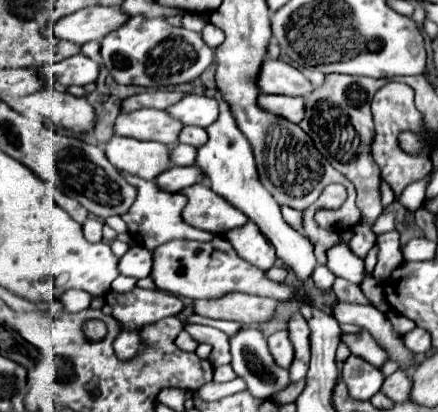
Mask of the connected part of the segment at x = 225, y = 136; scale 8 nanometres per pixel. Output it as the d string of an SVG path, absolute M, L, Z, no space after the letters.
M216 90L214 98L220 104L220 116L218 116L216 124L210 124L206 128L210 138L204 146L198 148L196 166L204 174L208 174L210 188L214 192L224 196L230 204L234 204L234 208L238 208L242 214L246 214L248 220L252 220L260 228L260 232L276 248L276 256L280 262L284 262L284 268L292 270L296 274L298 284L304 286L310 280L310 276L318 264L314 258L314 252L312 252L312 244L304 234L300 234L288 222L284 222L284 218L280 214L280 206L268 194L268 190L260 184L258 170L256 170L254 156L252 156L252 146L248 144L248 138L240 132L240 128L236 128L236 120L232 120L232 112L228 112L228 104L224 104L222 92Z

